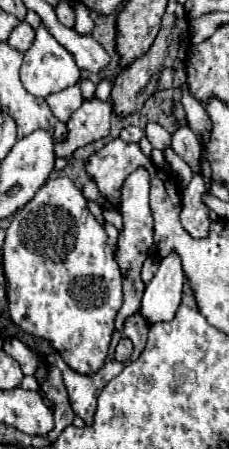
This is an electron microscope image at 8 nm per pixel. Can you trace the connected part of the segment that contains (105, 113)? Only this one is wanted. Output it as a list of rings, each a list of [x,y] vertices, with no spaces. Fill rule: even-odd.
[[[97,97],[83,101],[83,105],[67,121],[69,135],[63,143],[59,143],[55,147],[55,155],[67,157],[77,147],[83,147],[101,137],[107,137],[109,125],[111,125],[111,115],[113,115],[113,109],[111,109],[109,101],[101,101]]]

